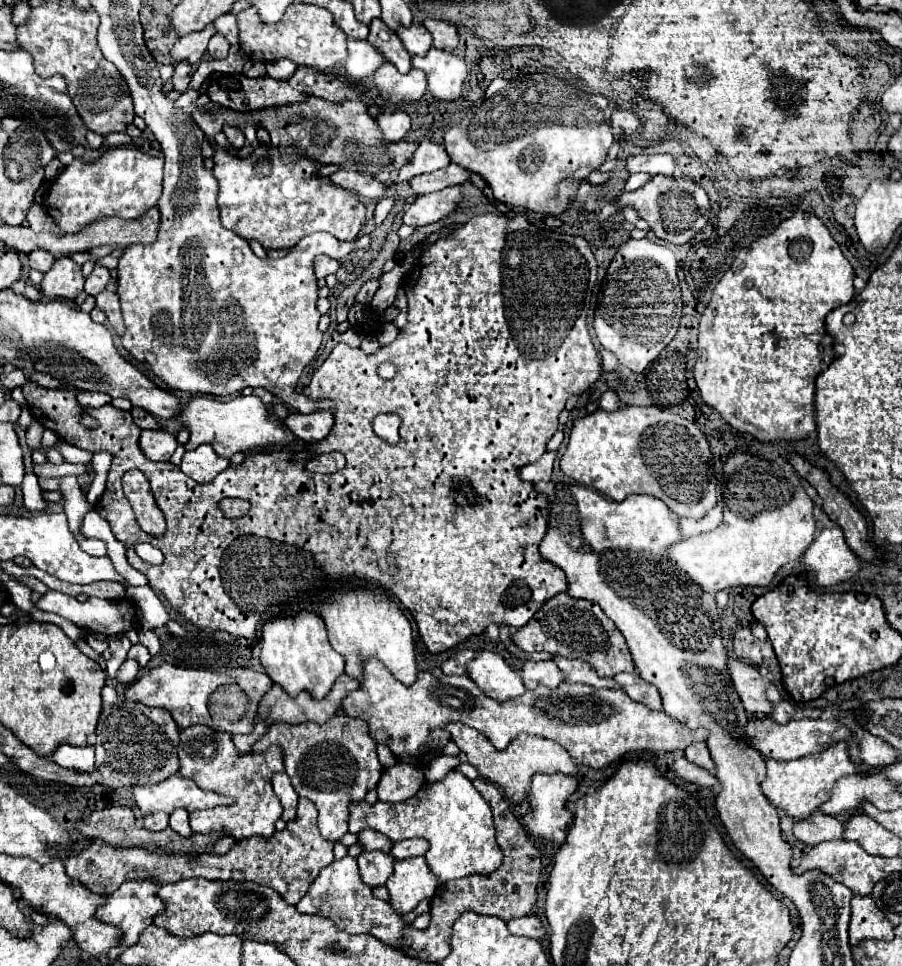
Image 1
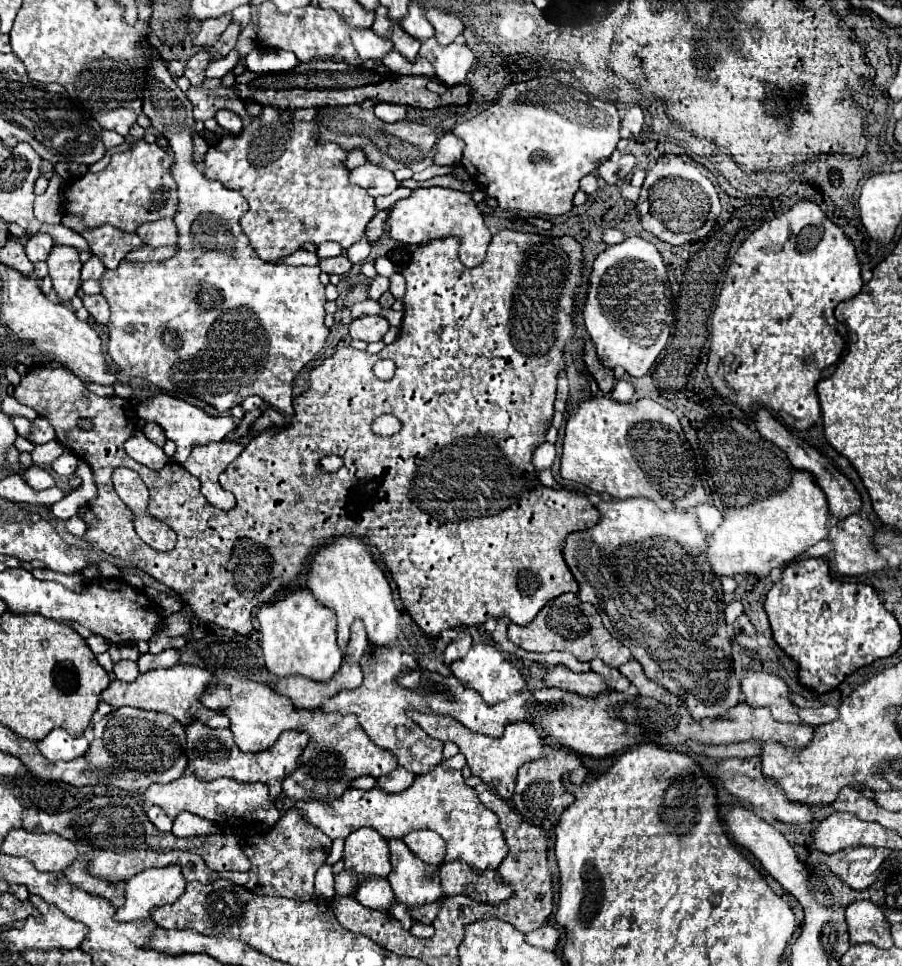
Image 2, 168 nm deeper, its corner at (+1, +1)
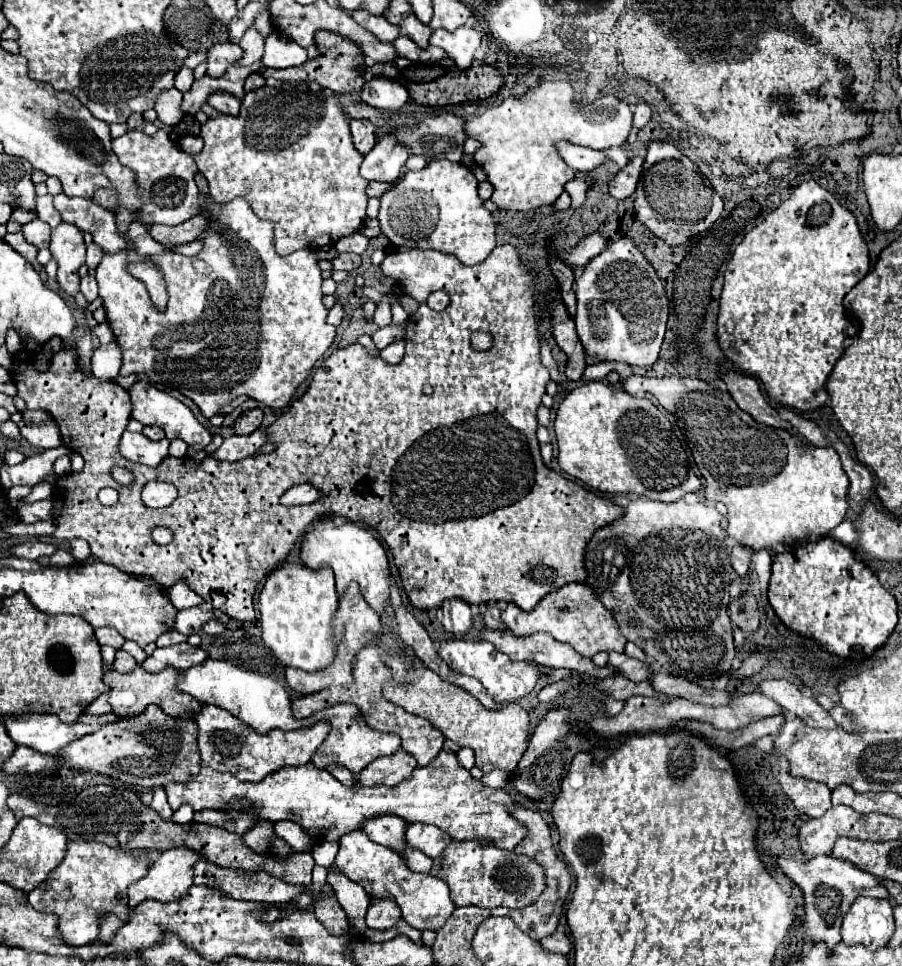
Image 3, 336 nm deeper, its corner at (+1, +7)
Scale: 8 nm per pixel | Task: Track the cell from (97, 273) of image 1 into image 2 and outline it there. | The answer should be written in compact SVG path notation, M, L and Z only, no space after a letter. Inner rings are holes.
M92 256L84 266L82 266L82 280L88 280L88 278L94 278L94 280L100 280L104 276L106 268L104 264L100 262L100 258Z

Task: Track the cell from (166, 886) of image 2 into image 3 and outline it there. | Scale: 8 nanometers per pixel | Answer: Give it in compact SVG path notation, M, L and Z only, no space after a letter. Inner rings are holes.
M172 848L162 852L150 872L128 888L130 910L134 910L144 900L180 900L192 886L194 864L198 860L200 854L188 848Z

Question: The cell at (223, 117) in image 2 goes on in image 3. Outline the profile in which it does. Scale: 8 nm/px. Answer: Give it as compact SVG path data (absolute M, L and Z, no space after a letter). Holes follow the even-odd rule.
M214 92L214 94L210 94L210 96L208 96L208 104L210 104L212 108L216 108L218 112L222 112L222 114L232 114L232 116L236 116L238 110L240 110L240 100L234 98L234 96L228 94L228 92Z

